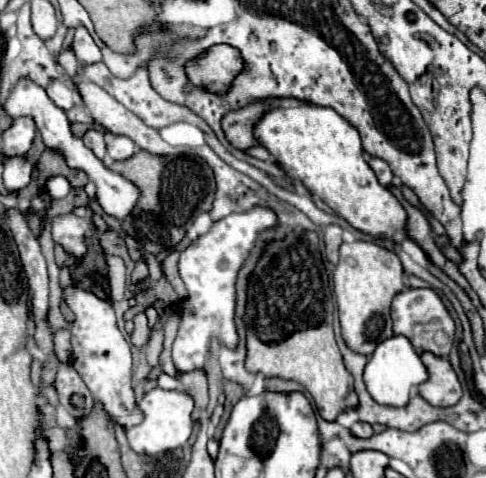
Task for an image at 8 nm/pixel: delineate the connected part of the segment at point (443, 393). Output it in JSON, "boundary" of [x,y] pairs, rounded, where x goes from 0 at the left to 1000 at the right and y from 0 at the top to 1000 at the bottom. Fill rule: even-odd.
{"boundary":[[[877,734],[864,743],[868,759],[881,772],[881,797],[860,810],[864,826],[893,851],[926,851],[947,839],[951,831],[951,805],[926,764],[922,751],[897,747],[893,738]]]}

